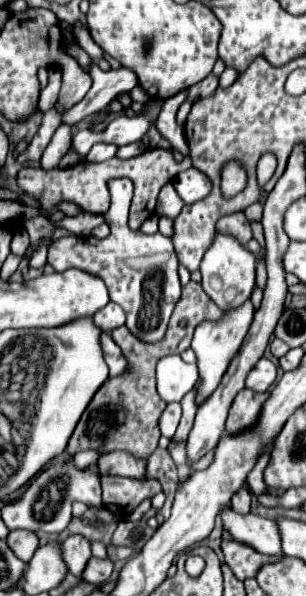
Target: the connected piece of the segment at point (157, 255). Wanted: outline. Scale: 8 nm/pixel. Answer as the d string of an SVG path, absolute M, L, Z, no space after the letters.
M129 179L111 181L109 191L111 207L107 213L103 213L103 219L109 225L111 233L105 239L65 235L57 241L51 241L47 263L59 273L77 267L87 273L99 275L109 289L111 301L125 311L127 329L137 335L137 339L143 339L145 343L155 343L163 339L169 317L181 297L181 283L177 275L179 261L173 249L173 241L161 233L145 235L127 227L127 213L133 195Z

